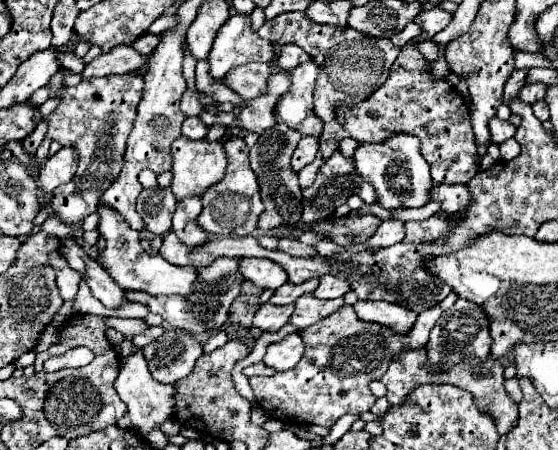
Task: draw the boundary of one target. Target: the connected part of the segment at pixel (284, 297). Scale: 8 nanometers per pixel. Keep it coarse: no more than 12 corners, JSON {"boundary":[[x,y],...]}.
{"boundary":[[317,278],[303,284],[283,284],[271,304],[293,304],[319,286]]}

